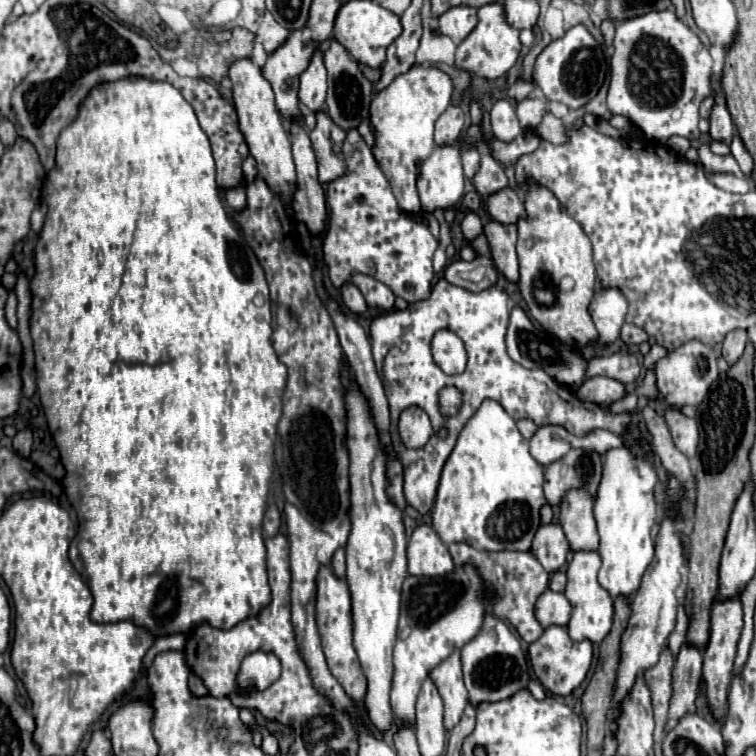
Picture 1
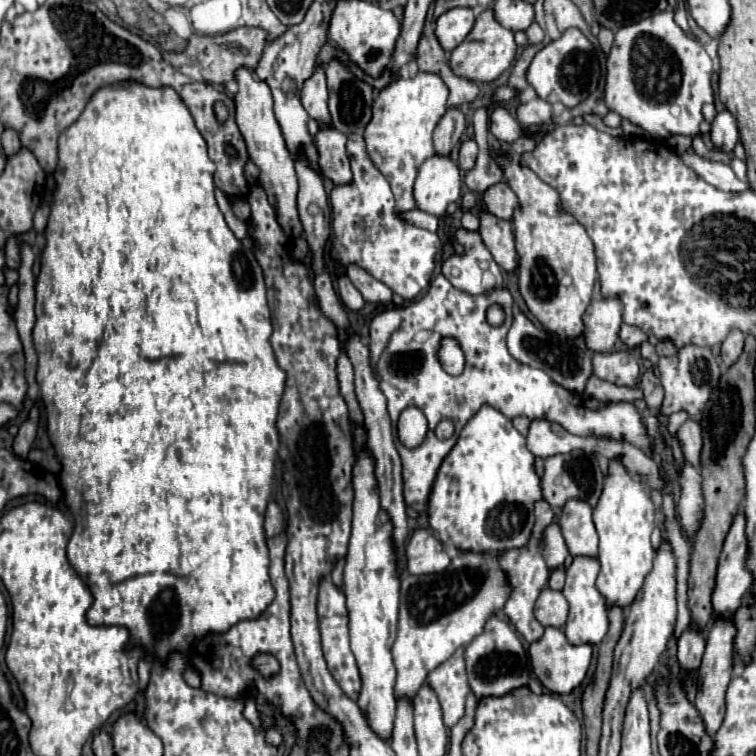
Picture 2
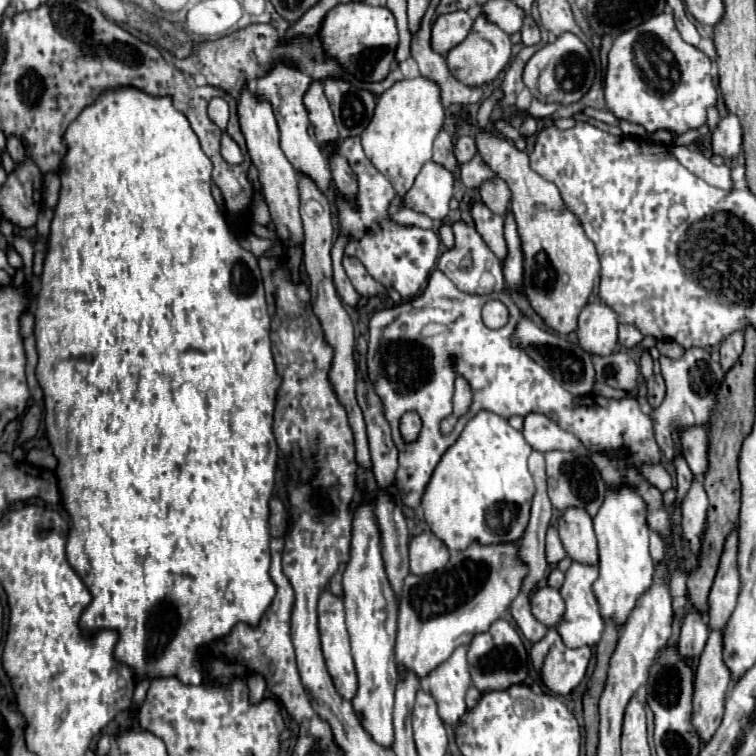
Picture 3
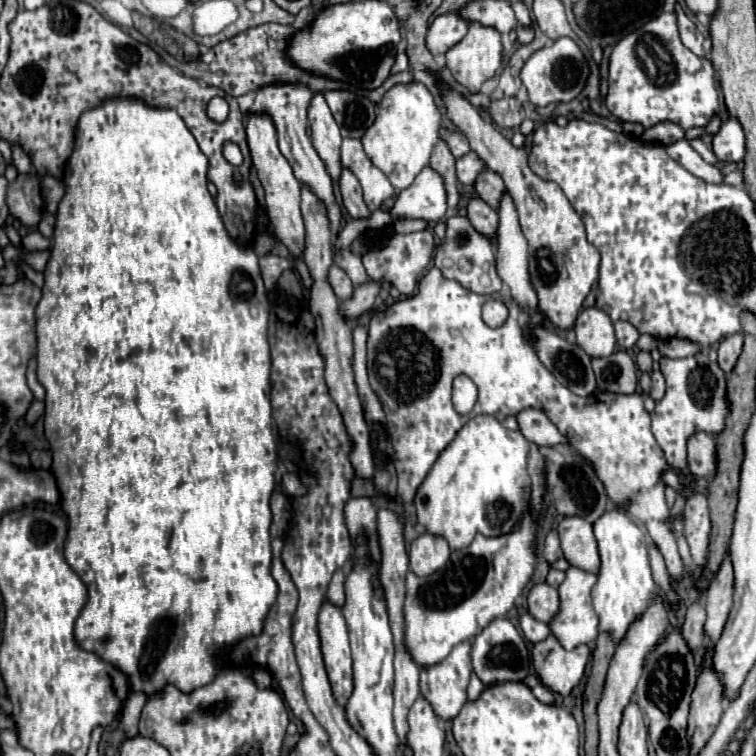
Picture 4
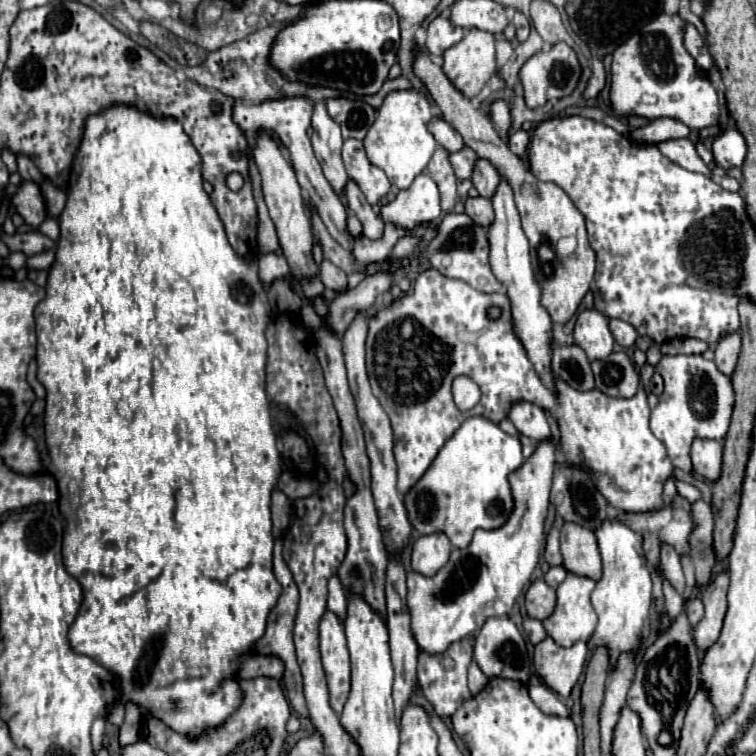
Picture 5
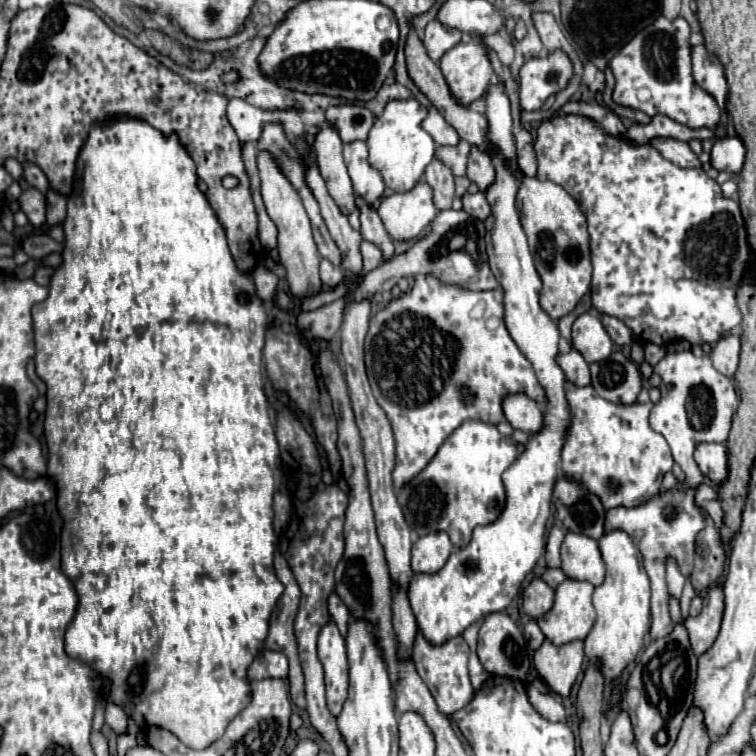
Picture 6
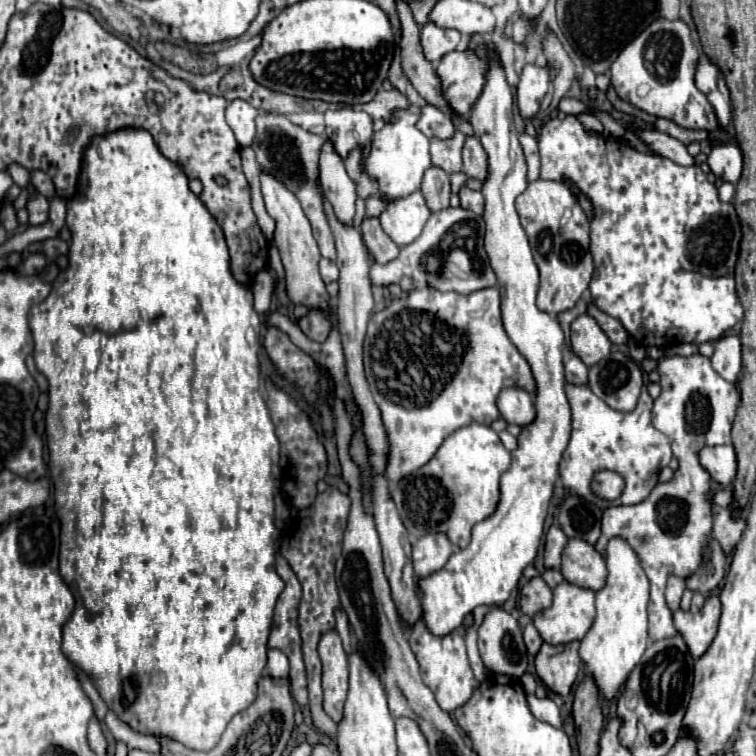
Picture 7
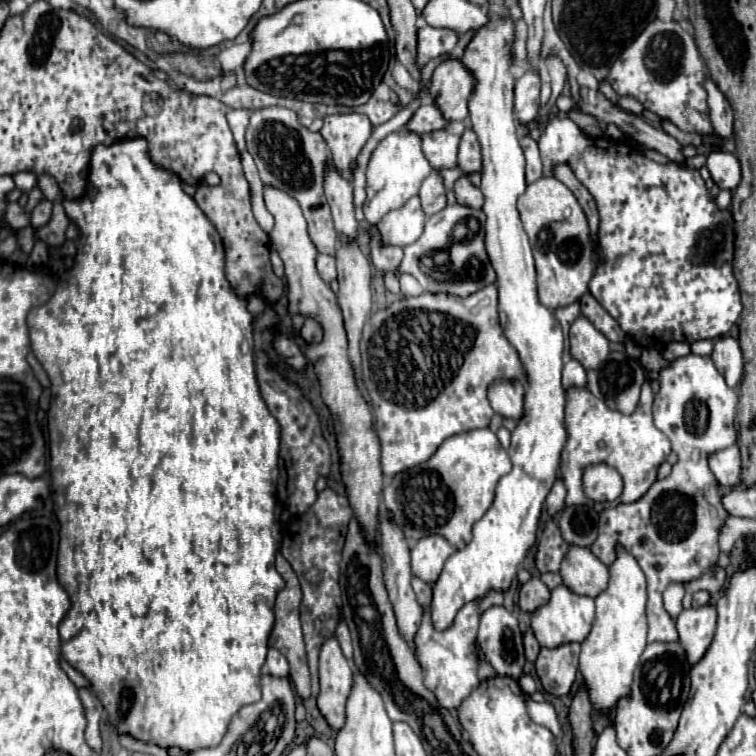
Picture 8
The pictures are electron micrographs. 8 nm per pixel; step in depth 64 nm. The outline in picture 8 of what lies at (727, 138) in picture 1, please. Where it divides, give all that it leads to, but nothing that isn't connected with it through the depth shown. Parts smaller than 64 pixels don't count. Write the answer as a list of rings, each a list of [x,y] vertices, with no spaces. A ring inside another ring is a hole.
[[[712,152],[708,156],[708,170],[720,190],[734,192],[740,184],[740,162],[730,152]]]

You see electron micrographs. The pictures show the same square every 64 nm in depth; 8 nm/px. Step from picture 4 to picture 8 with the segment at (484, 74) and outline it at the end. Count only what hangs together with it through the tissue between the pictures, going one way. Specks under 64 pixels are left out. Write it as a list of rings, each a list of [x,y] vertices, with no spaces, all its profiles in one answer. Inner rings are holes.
[[[460,60],[442,62],[430,78],[430,98],[440,108],[446,122],[464,122],[468,118],[468,98],[474,88],[472,74]]]

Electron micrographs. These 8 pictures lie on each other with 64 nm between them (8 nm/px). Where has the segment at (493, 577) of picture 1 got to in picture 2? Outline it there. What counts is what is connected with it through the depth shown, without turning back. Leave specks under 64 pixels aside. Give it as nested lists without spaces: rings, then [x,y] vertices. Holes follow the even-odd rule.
[[[544,498],[538,500],[536,506],[534,506],[534,516],[536,516],[536,522],[534,522],[530,540],[522,548],[506,550],[506,552],[500,554],[500,566],[508,574],[510,584],[512,584],[512,594],[510,594],[510,598],[504,606],[504,612],[512,620],[516,630],[526,638],[526,642],[536,642],[544,634],[544,626],[534,618],[532,608],[534,608],[534,602],[536,602],[540,590],[548,584],[548,576],[550,576],[550,570],[548,570],[548,566],[542,558],[542,542],[544,542],[544,530],[550,526],[550,522],[554,518],[552,506]]]

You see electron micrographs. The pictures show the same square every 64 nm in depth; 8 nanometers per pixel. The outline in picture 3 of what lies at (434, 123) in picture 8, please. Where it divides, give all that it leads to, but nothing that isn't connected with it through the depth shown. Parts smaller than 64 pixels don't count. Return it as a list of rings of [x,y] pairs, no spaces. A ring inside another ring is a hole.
[[[458,136],[454,142],[454,156],[458,158],[458,162],[468,162],[472,156],[476,154],[476,146],[472,136]]]

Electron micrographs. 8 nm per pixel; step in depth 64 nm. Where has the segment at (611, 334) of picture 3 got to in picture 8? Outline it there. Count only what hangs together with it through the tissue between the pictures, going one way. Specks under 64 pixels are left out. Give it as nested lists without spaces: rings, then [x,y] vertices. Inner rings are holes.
[[[584,316],[576,318],[576,322],[570,326],[570,354],[574,360],[578,360],[586,370],[598,368],[600,362],[608,358],[610,344],[606,336],[592,326],[592,322]]]

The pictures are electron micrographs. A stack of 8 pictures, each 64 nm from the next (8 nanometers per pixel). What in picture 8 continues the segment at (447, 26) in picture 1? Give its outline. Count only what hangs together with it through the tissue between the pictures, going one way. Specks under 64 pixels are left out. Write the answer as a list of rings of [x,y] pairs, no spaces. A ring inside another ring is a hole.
[[[422,26],[418,28],[418,46],[416,46],[416,62],[418,66],[424,66],[432,58],[438,58],[440,54],[452,52],[456,46],[458,34],[454,30],[446,28],[434,28],[434,26]]]

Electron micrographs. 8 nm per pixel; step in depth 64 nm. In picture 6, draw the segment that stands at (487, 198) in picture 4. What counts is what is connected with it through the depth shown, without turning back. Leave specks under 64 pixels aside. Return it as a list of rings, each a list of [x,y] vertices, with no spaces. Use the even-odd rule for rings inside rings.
[[[472,146],[470,156],[468,156],[466,176],[472,182],[476,182],[482,192],[486,192],[486,188],[494,182],[494,166],[492,166],[490,154],[486,154],[484,150],[480,150],[478,146]]]

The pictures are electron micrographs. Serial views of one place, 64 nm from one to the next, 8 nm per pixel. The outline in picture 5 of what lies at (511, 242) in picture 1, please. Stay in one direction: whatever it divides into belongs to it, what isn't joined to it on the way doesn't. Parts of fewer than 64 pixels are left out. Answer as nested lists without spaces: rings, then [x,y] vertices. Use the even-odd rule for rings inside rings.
[[[476,196],[476,198],[466,198],[466,214],[470,218],[474,218],[474,222],[478,222],[480,226],[488,228],[490,222],[494,222],[494,210],[488,198]]]

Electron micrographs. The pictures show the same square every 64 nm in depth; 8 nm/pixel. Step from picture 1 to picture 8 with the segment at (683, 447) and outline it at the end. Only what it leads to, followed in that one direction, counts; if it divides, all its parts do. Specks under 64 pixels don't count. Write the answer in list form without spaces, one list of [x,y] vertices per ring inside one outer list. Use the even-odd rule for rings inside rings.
[[[730,446],[724,448],[716,454],[710,456],[710,470],[714,472],[716,480],[724,486],[724,488],[734,488],[740,484],[740,470],[742,470],[742,462],[740,462],[740,450],[738,446]]]

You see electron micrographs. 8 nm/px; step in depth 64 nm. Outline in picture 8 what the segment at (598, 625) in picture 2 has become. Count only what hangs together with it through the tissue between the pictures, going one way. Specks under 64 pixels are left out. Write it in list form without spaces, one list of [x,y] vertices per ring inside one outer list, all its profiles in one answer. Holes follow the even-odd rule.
[[[558,586],[550,592],[550,600],[532,612],[530,628],[542,648],[554,648],[568,642],[582,642],[590,634],[592,622],[594,622],[594,600],[588,596],[572,594],[566,586]]]

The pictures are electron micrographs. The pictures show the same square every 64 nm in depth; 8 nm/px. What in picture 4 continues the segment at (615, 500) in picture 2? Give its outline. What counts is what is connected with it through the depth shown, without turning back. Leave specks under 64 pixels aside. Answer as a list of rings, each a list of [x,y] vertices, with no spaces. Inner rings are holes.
[[[624,510],[606,512],[598,522],[594,522],[594,534],[600,550],[600,574],[598,582],[592,590],[592,604],[600,618],[598,630],[608,632],[614,644],[620,644],[630,628],[630,624],[642,616],[650,604],[652,594],[656,592],[656,584],[650,572],[646,532],[638,524],[634,524]]]

